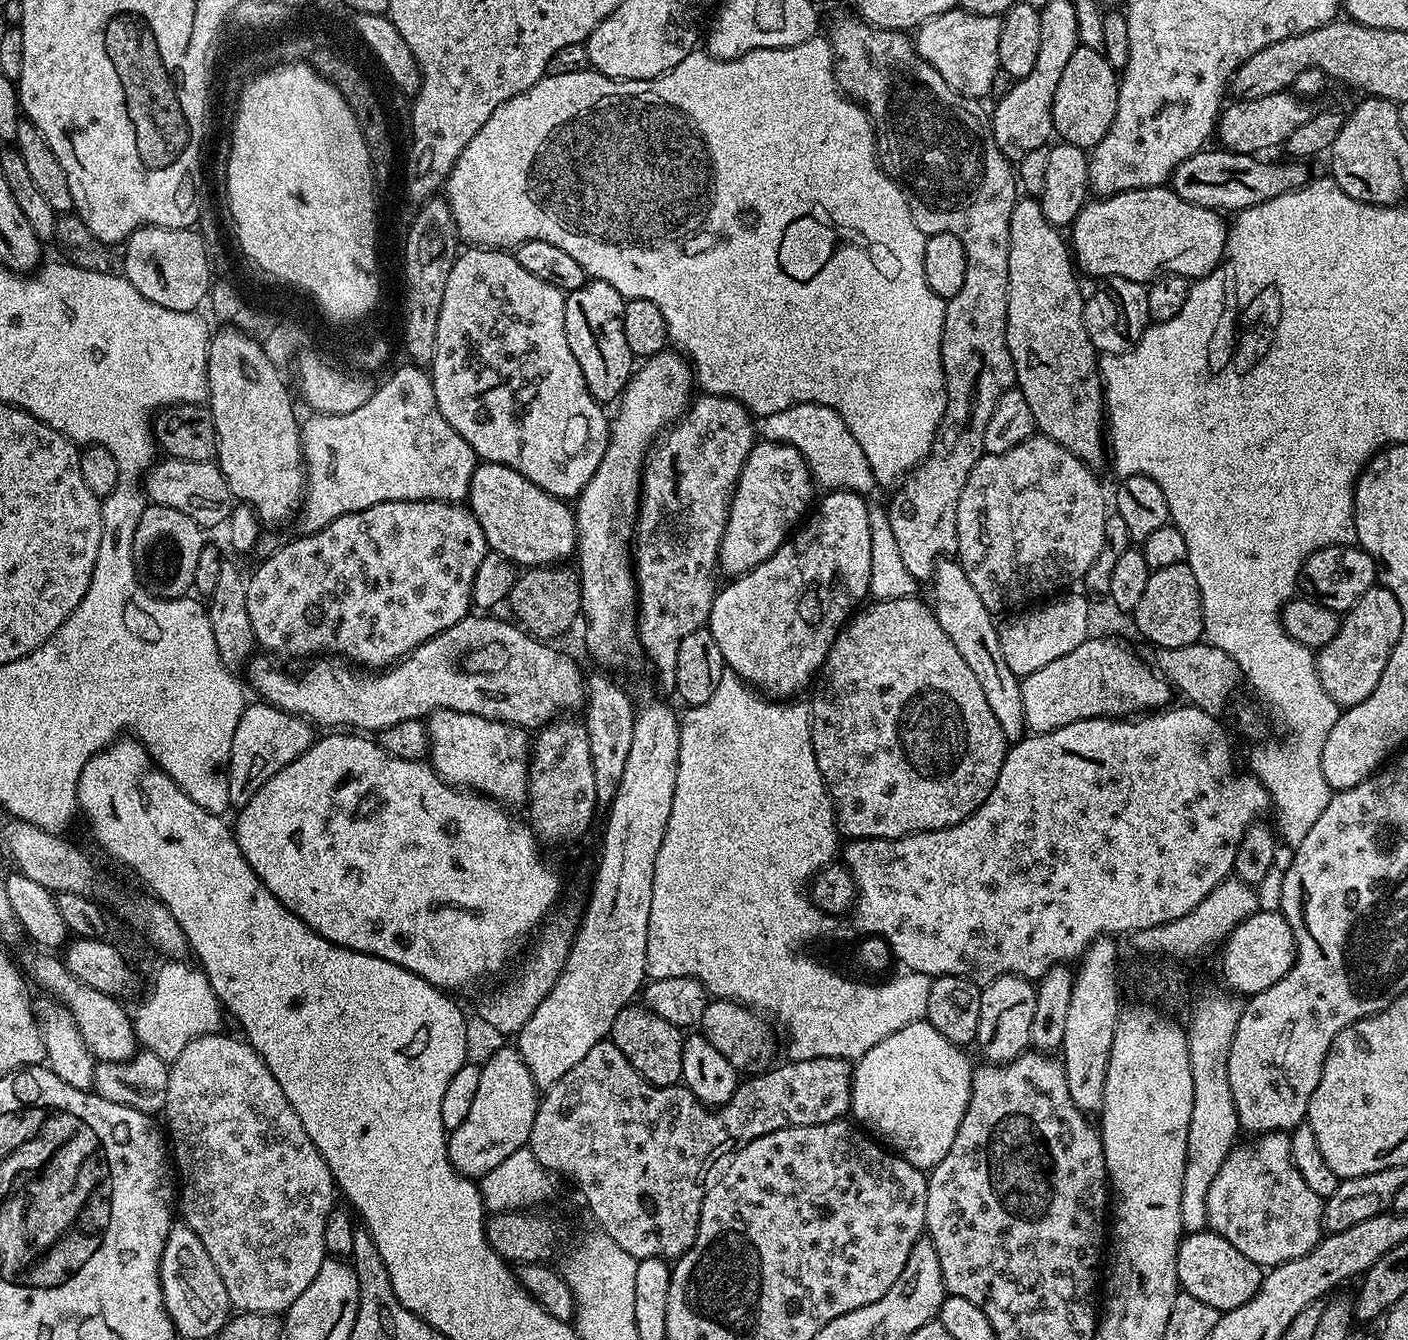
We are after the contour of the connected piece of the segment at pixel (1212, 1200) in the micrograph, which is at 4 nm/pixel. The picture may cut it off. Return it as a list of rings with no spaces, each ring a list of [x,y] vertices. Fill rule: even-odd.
[[[1266,1132],[1255,1137],[1256,1144],[1237,1143],[1228,1153],[1222,1170],[1214,1174],[1210,1194],[1206,1196],[1208,1228],[1218,1233],[1234,1250],[1246,1254],[1250,1262],[1261,1266],[1285,1264],[1294,1258],[1302,1258],[1322,1238],[1324,1226],[1324,1200],[1306,1186],[1290,1150],[1291,1135],[1286,1132]]]

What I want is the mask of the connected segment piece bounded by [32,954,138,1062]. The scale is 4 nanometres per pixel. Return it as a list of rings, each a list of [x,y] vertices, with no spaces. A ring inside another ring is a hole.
[[[40,954],[32,960],[32,976],[44,987],[45,993],[51,994],[61,1004],[67,1006],[74,1022],[78,1026],[78,1034],[82,1034],[82,1042],[92,1051],[97,1061],[122,1062],[135,1056],[138,1051],[136,1032],[132,1028],[130,1012],[120,1005],[115,996],[94,990],[90,986],[80,984],[74,974],[64,965],[63,959],[56,954]]]

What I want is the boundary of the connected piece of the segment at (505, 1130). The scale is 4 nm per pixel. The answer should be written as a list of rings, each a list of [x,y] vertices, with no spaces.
[[[515,1047],[500,1048],[488,1061],[483,1061],[470,1114],[462,1126],[447,1133],[448,1157],[456,1171],[469,1178],[479,1178],[525,1147],[534,1126],[537,1103],[536,1083]]]

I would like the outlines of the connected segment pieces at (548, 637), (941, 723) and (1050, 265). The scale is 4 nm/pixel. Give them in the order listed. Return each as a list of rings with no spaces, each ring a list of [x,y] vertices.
[[[545,566],[521,571],[516,577],[506,601],[512,611],[511,619],[529,636],[545,642],[555,641],[555,636],[568,632],[580,611],[580,578],[575,567]]]
[[[907,596],[893,600],[876,600],[861,607],[837,634],[836,641],[826,654],[824,665],[815,677],[811,692],[810,719],[814,758],[818,762],[824,785],[828,788],[828,795],[832,797],[839,831],[843,835],[845,832],[845,837],[897,840],[903,836],[913,836],[915,832],[936,832],[939,828],[953,828],[955,824],[961,824],[971,812],[978,810],[978,806],[986,802],[990,790],[994,790],[994,782],[998,782],[1002,762],[1010,747],[1009,741],[1004,739],[1002,726],[998,726],[998,718],[994,718],[994,713],[986,702],[986,694],[982,694],[978,677],[970,671],[970,666],[966,666],[966,661],[962,659],[962,654],[958,654],[954,642],[950,642],[950,634],[946,634],[946,630],[938,626],[936,613],[927,603],[923,604],[920,598]]]
[[[1017,199],[1010,214],[1010,278],[1008,279],[1008,317],[1006,318],[1006,346],[1016,371],[1015,387],[1030,405],[1039,435],[1058,442],[1070,454],[1089,466],[1106,460],[1106,405],[1104,386],[1100,379],[1100,361],[1084,321],[1085,293],[1080,293],[1078,275],[1070,255],[1069,245],[1061,229],[1054,227],[1042,214],[1039,199]]]

